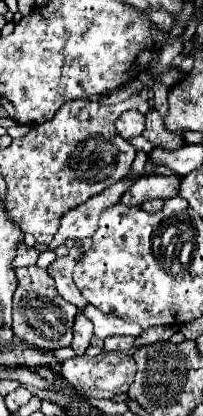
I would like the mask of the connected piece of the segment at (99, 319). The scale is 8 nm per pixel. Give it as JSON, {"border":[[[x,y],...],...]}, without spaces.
{"border":[[[86,304],[82,314],[92,320],[94,324],[94,334],[98,338],[108,338],[108,336],[114,336],[114,334],[130,334],[130,336],[138,336],[142,332],[142,328],[138,324],[130,324],[130,322],[124,322],[122,318],[116,318],[112,314],[104,314],[102,310],[98,310],[96,306],[92,304]]]}

